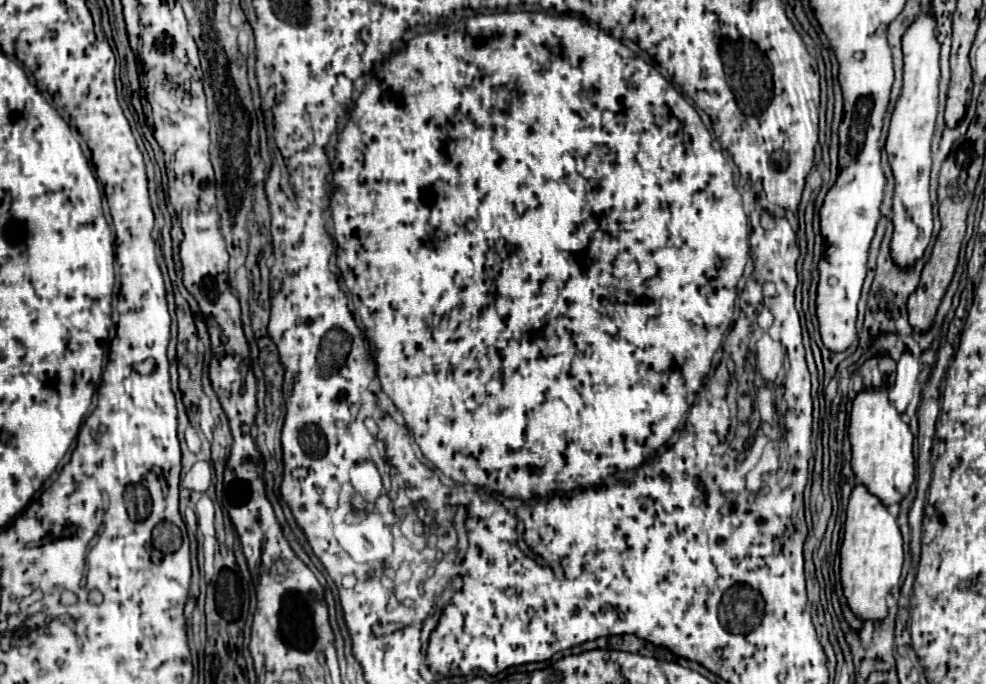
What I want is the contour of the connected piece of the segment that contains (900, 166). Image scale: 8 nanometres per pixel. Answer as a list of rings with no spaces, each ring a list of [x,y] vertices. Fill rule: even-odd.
[[[922,11],[918,19],[908,27],[902,49],[904,49],[904,89],[894,107],[892,123],[886,139],[886,153],[894,173],[894,199],[892,199],[892,261],[900,269],[914,265],[930,243],[932,237],[932,203],[928,195],[930,183],[930,143],[934,133],[936,109],[938,109],[938,55],[940,45],[936,41],[936,19],[930,11]]]

